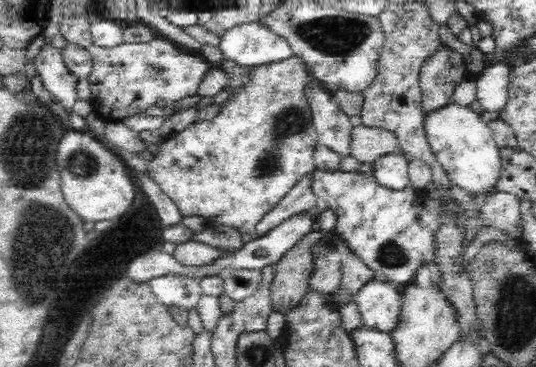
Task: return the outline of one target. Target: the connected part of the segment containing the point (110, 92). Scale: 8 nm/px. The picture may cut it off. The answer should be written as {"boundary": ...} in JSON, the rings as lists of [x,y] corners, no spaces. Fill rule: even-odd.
{"boundary":[[[85,17],[77,19],[61,19],[61,33],[67,42],[84,47],[92,57],[92,71],[88,75],[92,91],[92,107],[105,121],[122,121],[125,117],[144,113],[148,107],[153,107],[159,100],[177,101],[184,97],[197,94],[199,85],[213,67],[202,55],[179,47],[166,37],[155,37],[147,43],[121,43],[105,49],[97,47],[89,35],[89,21]]]}

